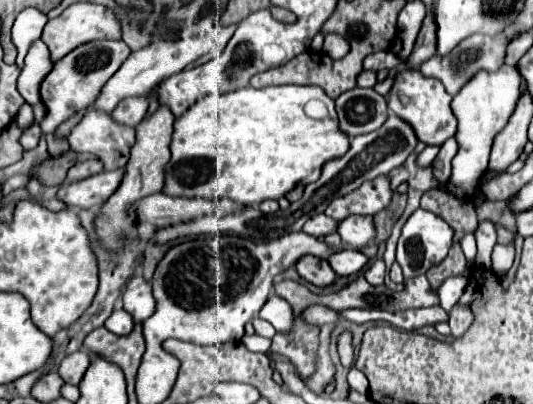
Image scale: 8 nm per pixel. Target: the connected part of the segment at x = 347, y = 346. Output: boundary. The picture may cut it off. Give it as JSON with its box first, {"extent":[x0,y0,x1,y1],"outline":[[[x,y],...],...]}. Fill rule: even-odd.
{"extent":[339,332,353,368],"outline":[[[345,332],[339,336],[339,356],[345,368],[353,366],[353,346],[351,346],[351,334]]]}

